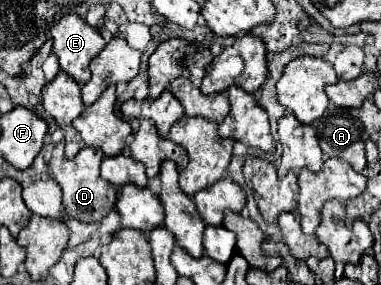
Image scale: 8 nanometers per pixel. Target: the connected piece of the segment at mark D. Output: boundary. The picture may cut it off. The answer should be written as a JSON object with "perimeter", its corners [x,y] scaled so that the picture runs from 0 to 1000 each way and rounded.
{"perimeter":[[[165,498],[144,505],[139,547],[129,561],[129,604],[134,604],[134,625],[165,667],[165,730],[181,765],[202,765],[207,779],[239,786],[239,779],[260,779],[302,730],[307,660],[260,618],[265,561],[270,561],[270,540],[255,519],[218,519],[192,561],[176,561],[165,547]]]}

